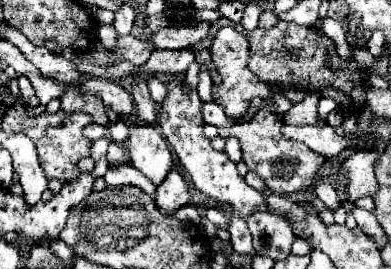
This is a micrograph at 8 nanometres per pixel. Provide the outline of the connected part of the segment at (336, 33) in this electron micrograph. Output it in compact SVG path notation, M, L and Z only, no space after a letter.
M322 17L320 23L322 23L322 25L320 25L322 33L334 41L338 55L344 57L344 59L346 59L346 57L350 59L350 57L352 57L352 51L350 51L350 47L348 47L348 41L346 41L346 35L344 35L344 29L342 29L342 23L336 21L336 19L330 19L330 17Z

